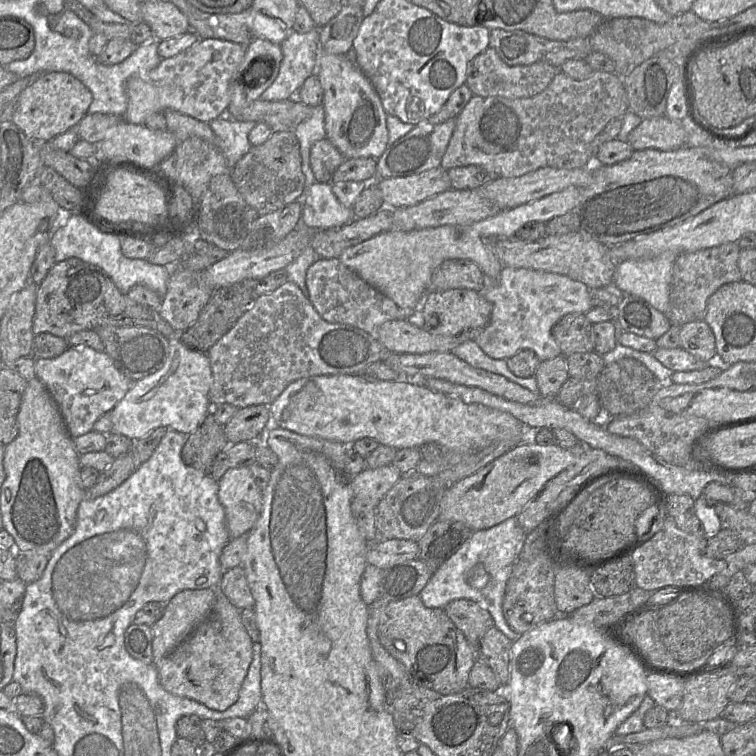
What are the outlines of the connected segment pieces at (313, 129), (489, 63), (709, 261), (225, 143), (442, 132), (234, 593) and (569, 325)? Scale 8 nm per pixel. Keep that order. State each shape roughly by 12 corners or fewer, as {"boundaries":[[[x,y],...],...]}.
{"boundaries":[[[323,105],[295,128],[305,176],[297,198],[302,207],[316,182],[310,166],[310,150],[326,138]],[[491,46],[470,62],[474,96],[529,98],[558,68],[546,61],[508,65]],[[737,242],[678,255],[672,325],[704,320],[708,298],[742,281]],[[220,116],[209,122],[230,168],[252,147],[260,121]],[[456,118],[423,122],[388,145],[378,177],[439,167]],[[241,566],[224,571],[217,590],[235,607],[253,609]],[[570,313],[551,335],[563,356],[594,352],[585,313]]]}

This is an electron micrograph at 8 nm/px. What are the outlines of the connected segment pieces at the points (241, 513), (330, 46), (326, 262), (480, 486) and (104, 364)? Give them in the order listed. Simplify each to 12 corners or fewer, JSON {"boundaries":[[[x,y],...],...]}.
{"boundaries":[[[248,466],[218,481],[230,540],[248,533],[263,497]],[[343,5],[319,28],[319,46],[345,55],[363,19],[363,7]],[[337,258],[306,272],[327,322],[373,333],[403,318],[389,298]],[[528,439],[448,486],[438,520],[517,516],[589,448]],[[70,346],[35,375],[72,438],[135,383],[105,351]]]}

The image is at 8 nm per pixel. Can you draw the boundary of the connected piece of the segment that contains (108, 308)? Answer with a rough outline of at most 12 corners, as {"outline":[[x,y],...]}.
{"outline":[[56,262],[37,287],[34,335],[104,326],[180,339],[100,267]]}

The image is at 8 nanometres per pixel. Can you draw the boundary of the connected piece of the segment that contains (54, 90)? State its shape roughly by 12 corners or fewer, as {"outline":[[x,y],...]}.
{"outline":[[48,72],[16,97],[11,122],[33,142],[76,127],[92,100]]}

